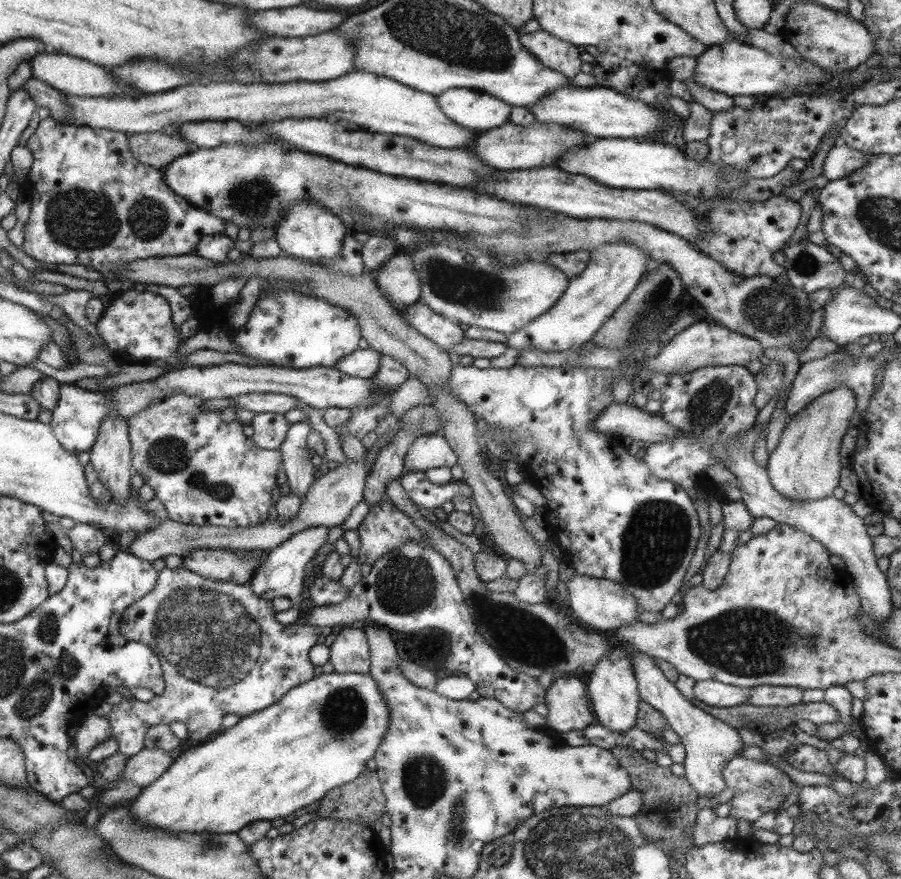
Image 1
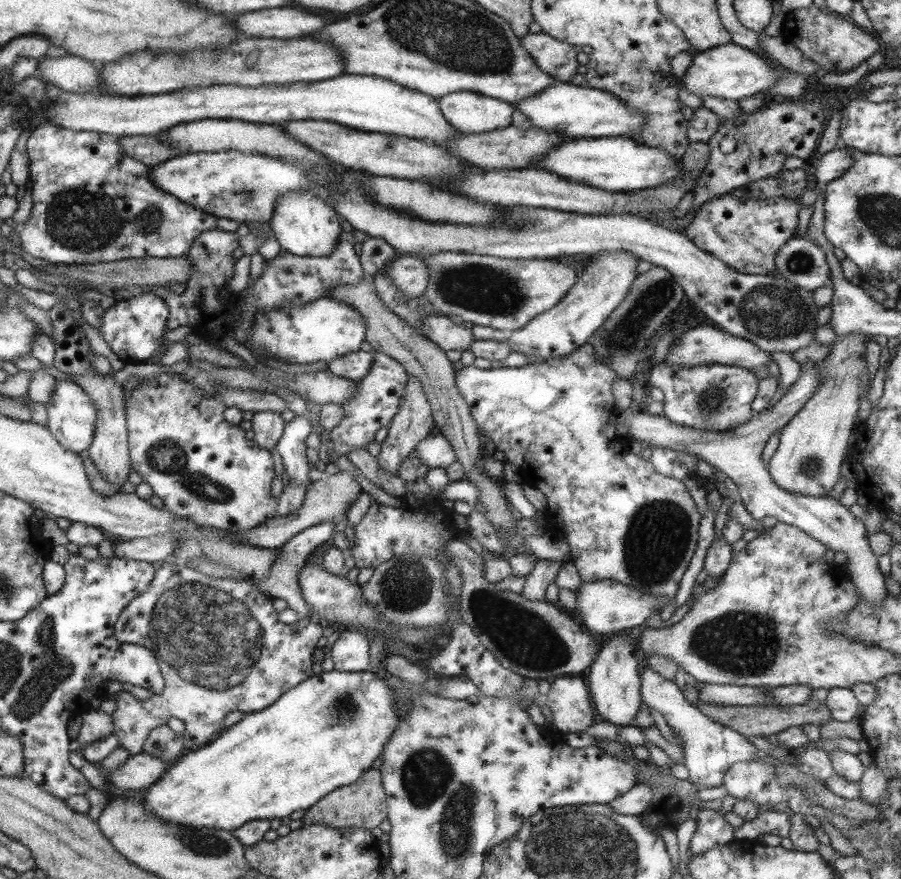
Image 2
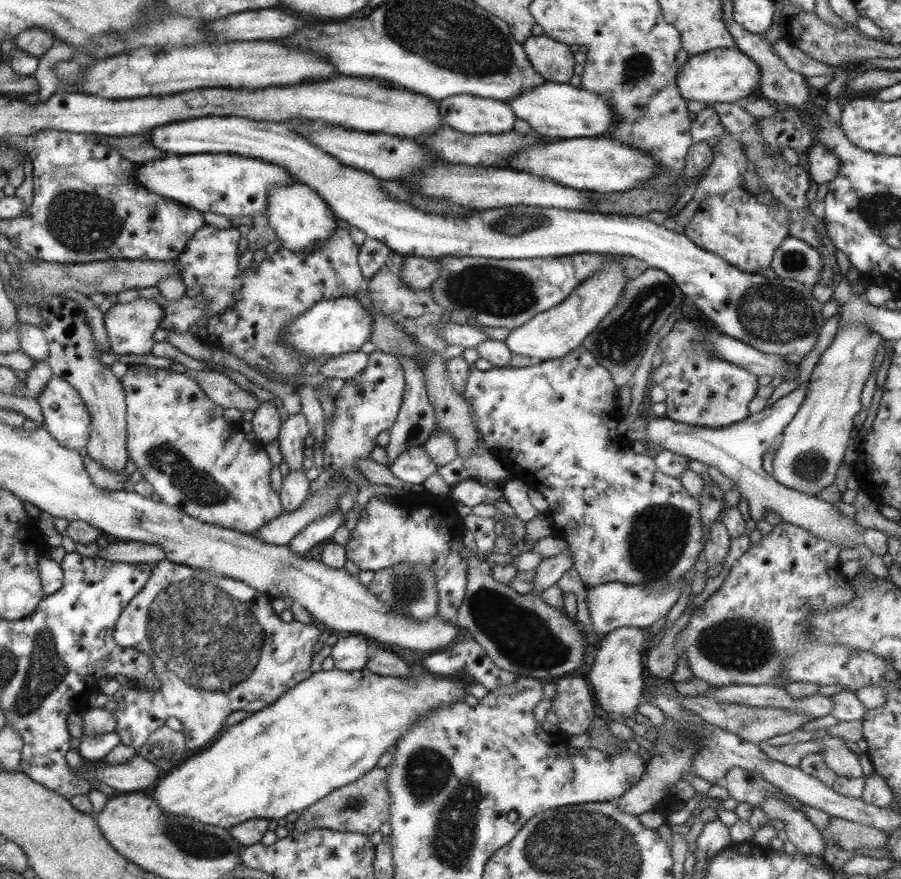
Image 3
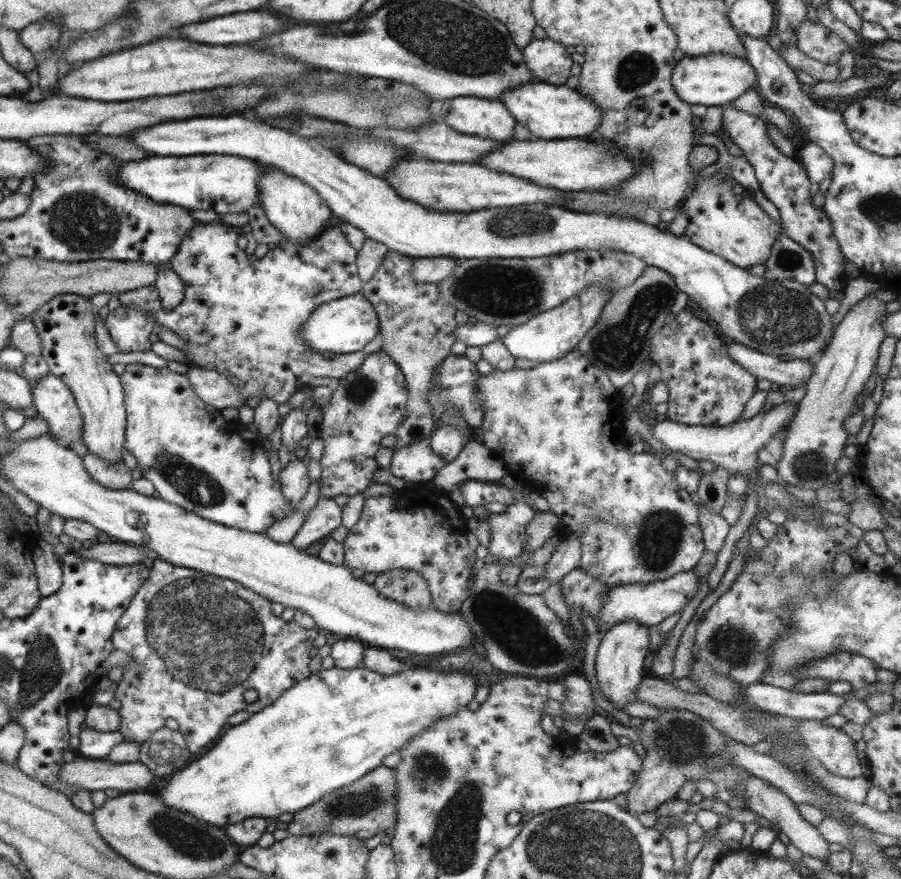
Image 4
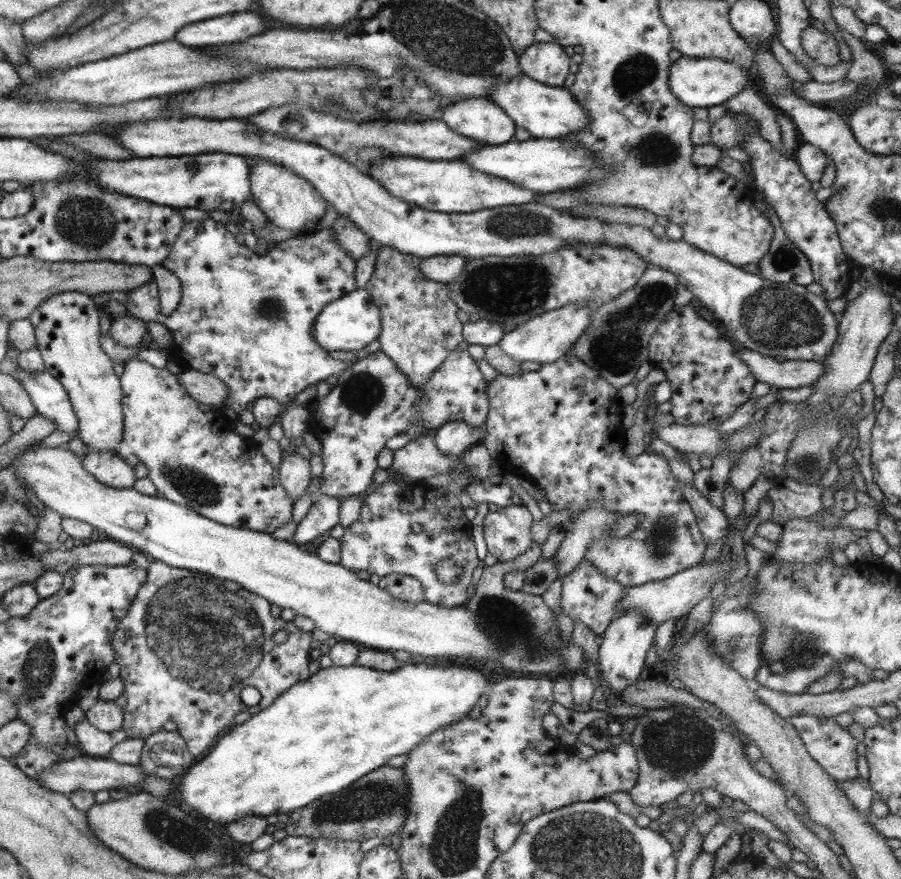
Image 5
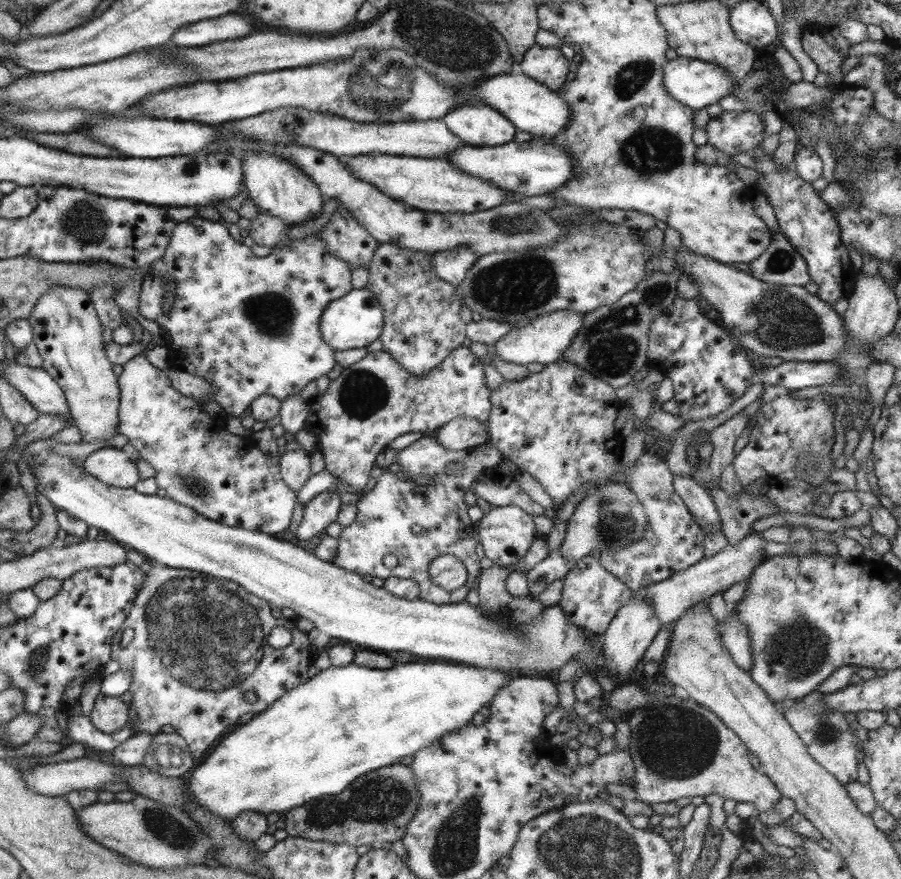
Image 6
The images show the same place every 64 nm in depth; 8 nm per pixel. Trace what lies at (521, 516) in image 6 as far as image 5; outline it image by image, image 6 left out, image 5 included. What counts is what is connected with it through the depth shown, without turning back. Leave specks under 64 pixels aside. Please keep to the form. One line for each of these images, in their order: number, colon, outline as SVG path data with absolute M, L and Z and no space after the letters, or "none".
5: M523 504L505 506L497 512L489 512L483 520L483 540L487 552L499 562L509 562L527 552L531 544L531 514Z

